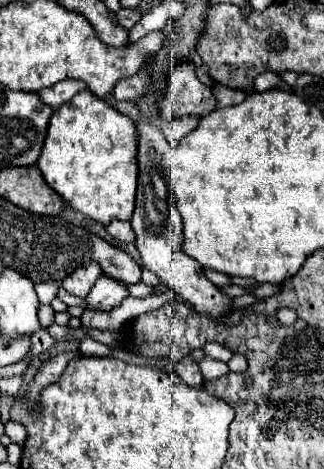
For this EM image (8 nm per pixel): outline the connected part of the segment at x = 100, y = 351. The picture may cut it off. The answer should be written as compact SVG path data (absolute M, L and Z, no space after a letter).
M86 336L86 338L80 340L80 352L86 354L86 356L108 356L110 348L96 342L96 340L92 340L90 336Z

